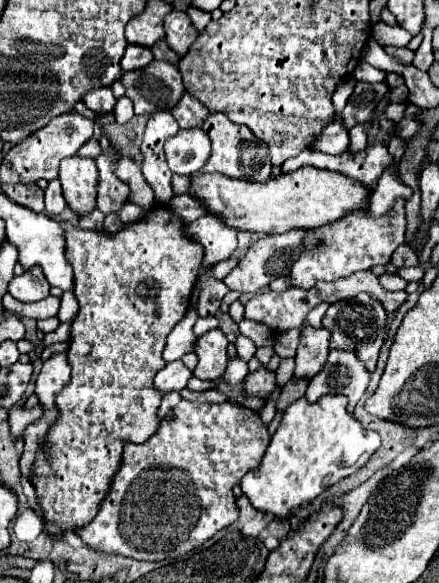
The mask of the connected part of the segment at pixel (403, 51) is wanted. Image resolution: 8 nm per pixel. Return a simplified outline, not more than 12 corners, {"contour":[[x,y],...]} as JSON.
{"contour":[[386,47],[392,57],[412,63],[414,53],[406,47]]}

